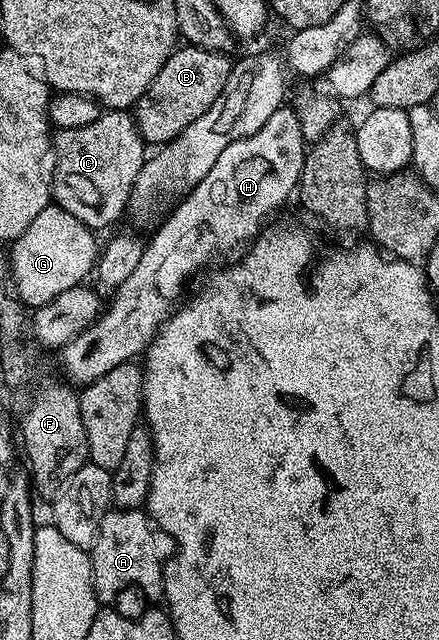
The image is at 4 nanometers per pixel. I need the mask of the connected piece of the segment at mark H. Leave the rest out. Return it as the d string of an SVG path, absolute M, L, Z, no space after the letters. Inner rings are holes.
M290 105L278 107L276 113L264 121L264 126L252 133L252 137L232 141L232 145L228 145L228 149L216 157L216 165L212 165L201 181L177 200L178 208L159 225L158 232L151 239L145 240L136 270L124 281L124 285L113 292L114 301L110 308L107 306L90 327L61 347L62 371L71 379L67 380L84 388L116 365L137 360L157 337L162 324L170 318L176 304L183 298L182 286L201 267L208 266L218 254L230 255L233 251L241 252L249 248L267 226L266 218L276 214L285 205L286 198L295 194L298 180L302 177L307 150L302 126L298 124L298 113Z

